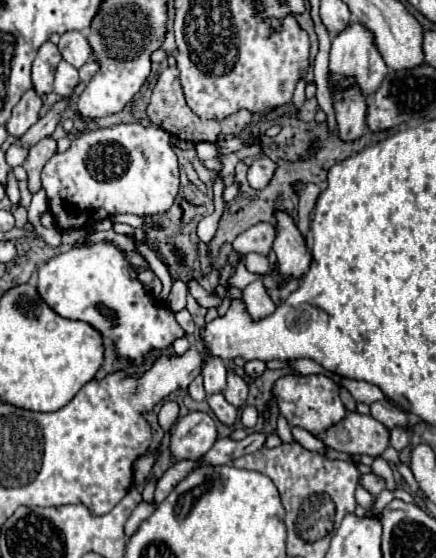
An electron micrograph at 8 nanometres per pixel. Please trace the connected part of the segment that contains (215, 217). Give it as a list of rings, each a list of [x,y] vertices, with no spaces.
[[[215,180],[213,190],[215,190],[215,212],[213,212],[211,216],[203,218],[203,220],[199,222],[199,228],[197,228],[197,234],[199,234],[199,238],[201,238],[205,244],[209,244],[209,242],[213,240],[213,236],[215,236],[215,232],[217,232],[217,226],[219,226],[219,220],[221,220],[221,216],[223,216],[223,206],[225,206],[225,204],[221,202],[221,190],[223,190],[221,180]]]

